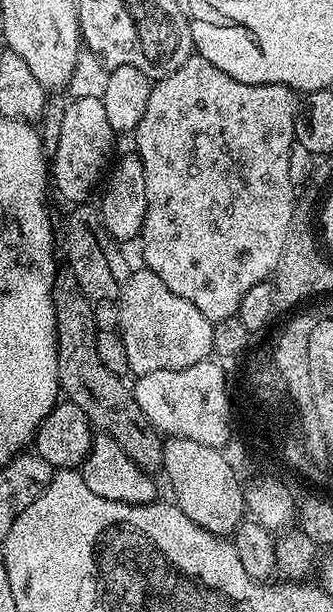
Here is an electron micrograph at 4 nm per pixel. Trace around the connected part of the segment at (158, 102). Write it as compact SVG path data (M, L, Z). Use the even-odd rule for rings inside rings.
M193 54L174 73L155 80L152 84L150 101L146 105L146 113L142 113L142 121L138 121L134 138L136 138L135 154L140 156L142 169L146 173L146 217L144 228L138 236L140 251L144 254L143 266L152 271L170 289L170 293L178 293L178 297L186 297L207 318L213 321L233 318L240 310L242 297L254 289L254 285L271 280L276 273L282 253L286 249L286 241L294 227L296 214L296 188L290 181L290 157L296 143L295 123L302 108L302 99L292 88L281 83L247 83L230 77L230 73L222 73L218 65L210 65L206 57Z

